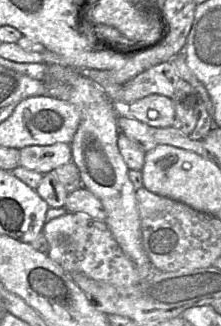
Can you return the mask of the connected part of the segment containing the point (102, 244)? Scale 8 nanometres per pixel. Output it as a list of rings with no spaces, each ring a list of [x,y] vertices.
[[[68,212],[47,221],[42,233],[49,245],[47,255],[68,274],[82,273],[91,279],[125,288],[141,281],[138,266],[121,249],[105,220],[94,219],[84,212]]]

